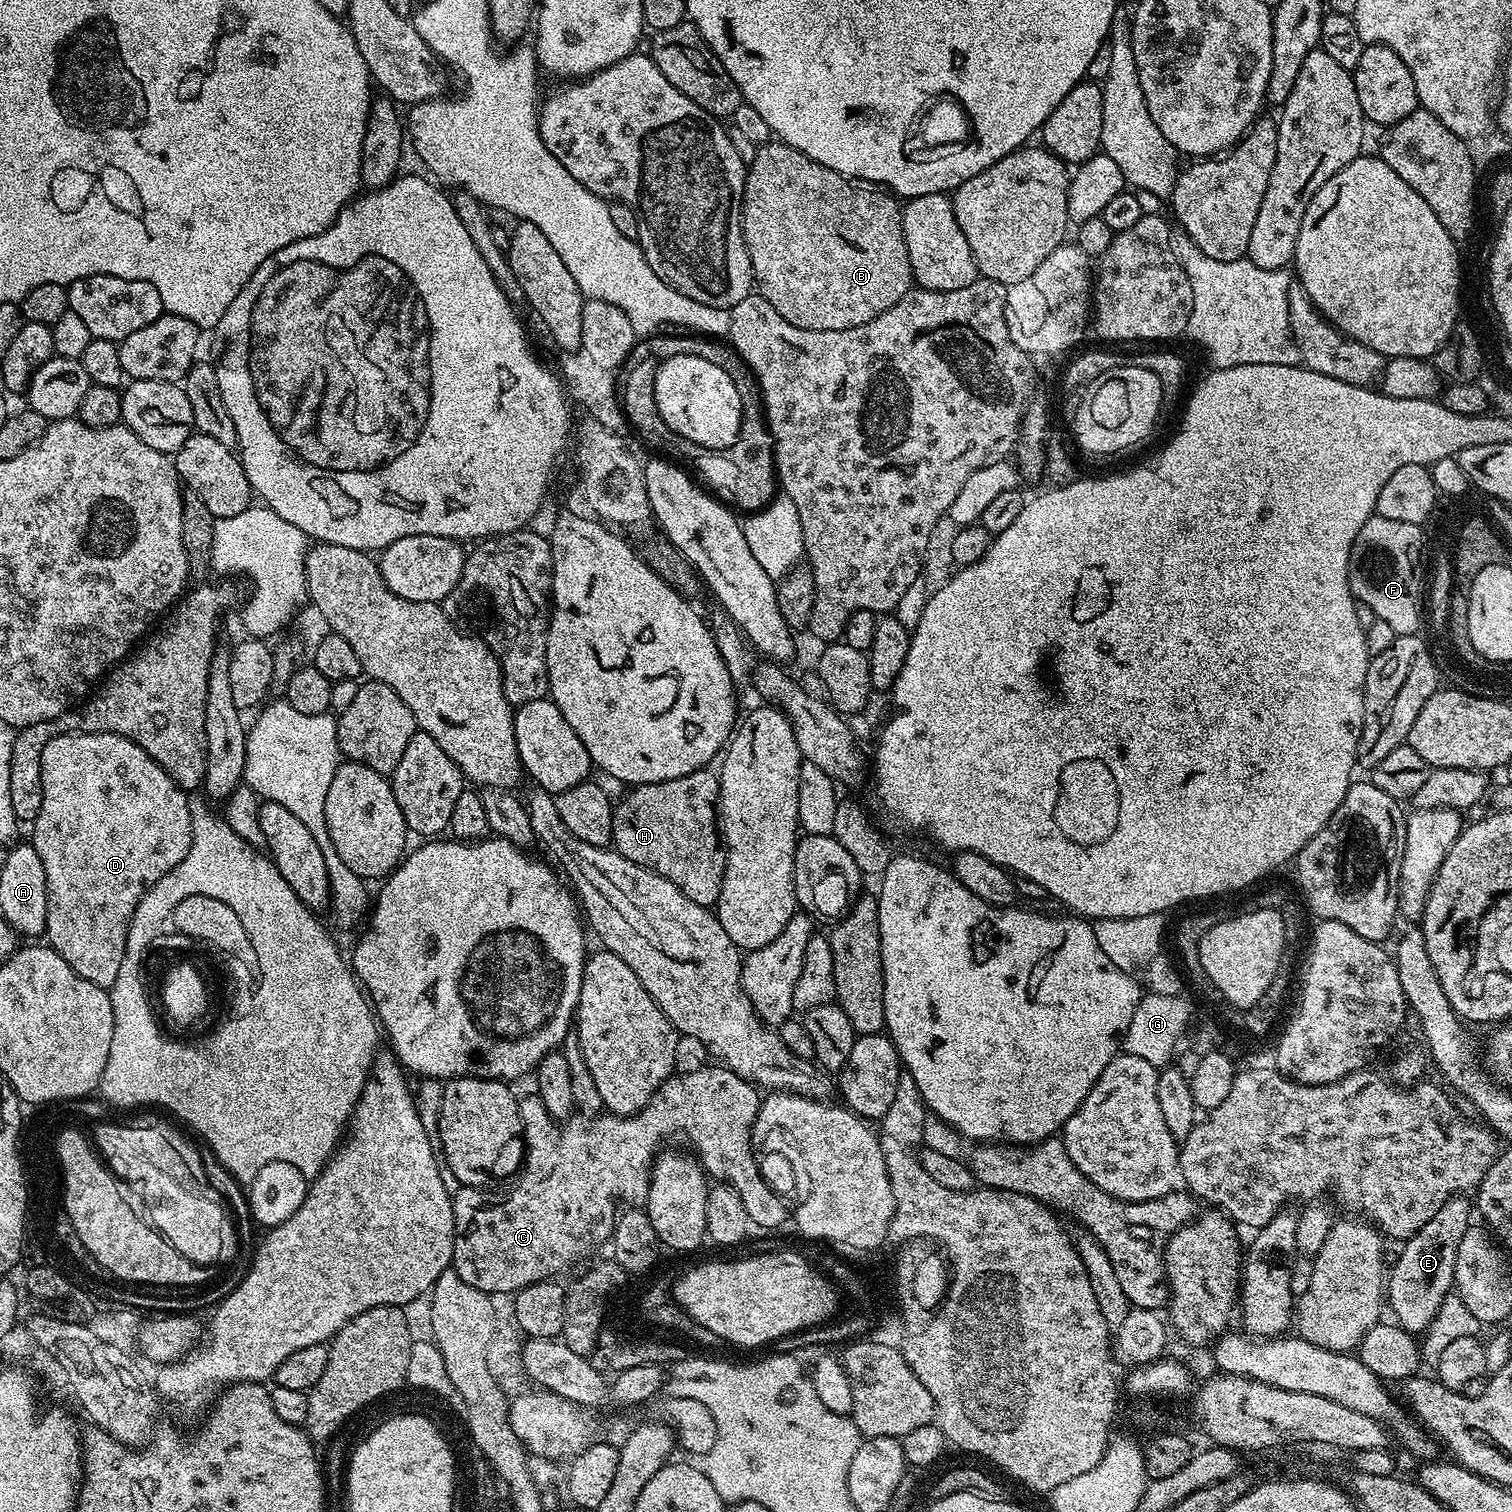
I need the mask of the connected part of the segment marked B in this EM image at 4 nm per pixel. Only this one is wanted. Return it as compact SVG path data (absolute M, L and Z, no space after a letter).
M783 142L759 145L754 162L747 165L746 168L744 207L740 209L740 225L744 235L744 245L752 263L752 279L759 295L765 296L770 302L770 306L774 306L774 310L778 310L778 314L782 314L782 318L786 318L786 322L790 322L802 330L850 330L854 326L862 326L866 322L878 318L878 314L890 310L890 306L897 304L905 294L912 291L914 281L910 254L906 250L906 238L902 226L903 217L901 201L895 195L884 190L877 190L872 186L861 186L849 177L842 175L841 172L830 170L830 166L822 166L822 162L814 162L814 158L802 154L802 150L794 150L794 146Z

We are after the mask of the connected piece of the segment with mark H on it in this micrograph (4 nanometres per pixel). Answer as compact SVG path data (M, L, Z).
M712 770L635 785L615 805L610 844L630 862L657 872L674 882L686 898L711 909L722 890L726 852L718 831L720 778L715 771L708 771Z

